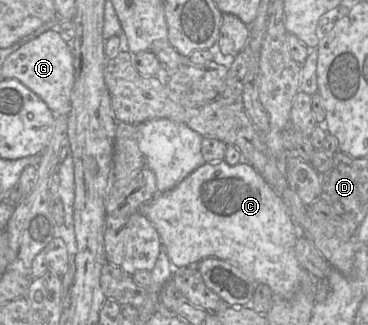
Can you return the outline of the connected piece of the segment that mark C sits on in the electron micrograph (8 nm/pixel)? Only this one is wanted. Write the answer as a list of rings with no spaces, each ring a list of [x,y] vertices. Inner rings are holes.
[[[224,160],[204,163],[174,188],[157,194],[140,211],[157,230],[174,269],[196,266],[206,258],[218,258],[236,265],[256,283],[267,284],[276,298],[289,299],[299,289],[304,270],[295,253],[299,230],[282,199],[244,161],[234,166]]]

